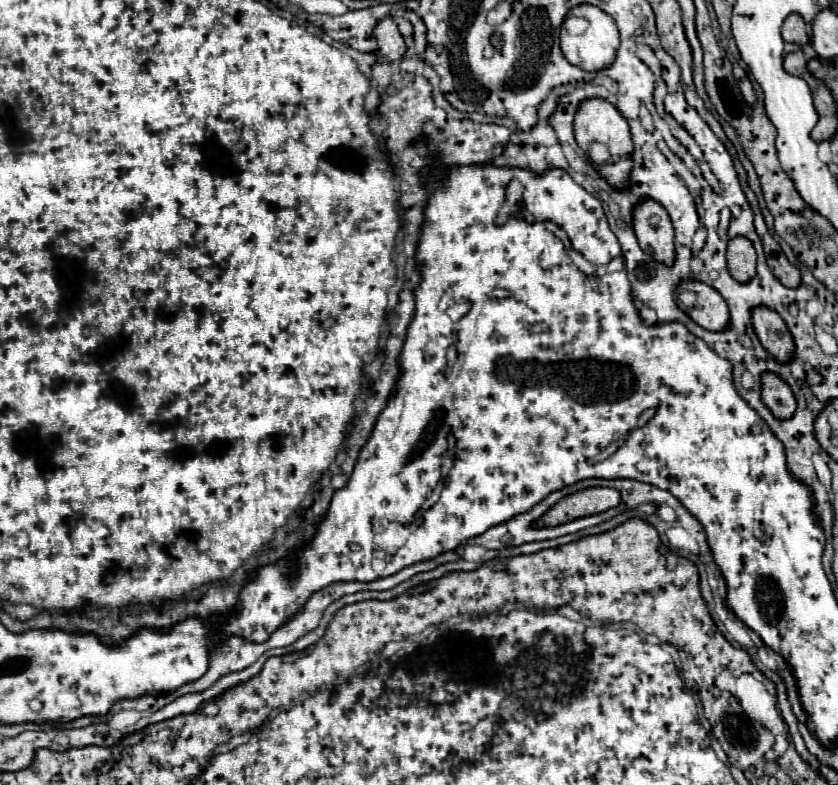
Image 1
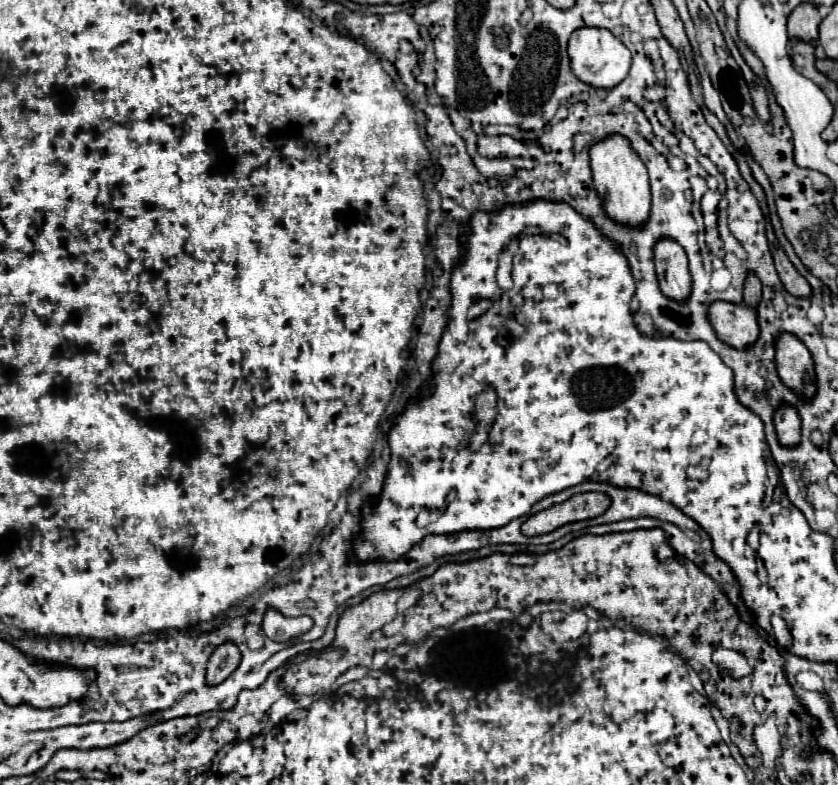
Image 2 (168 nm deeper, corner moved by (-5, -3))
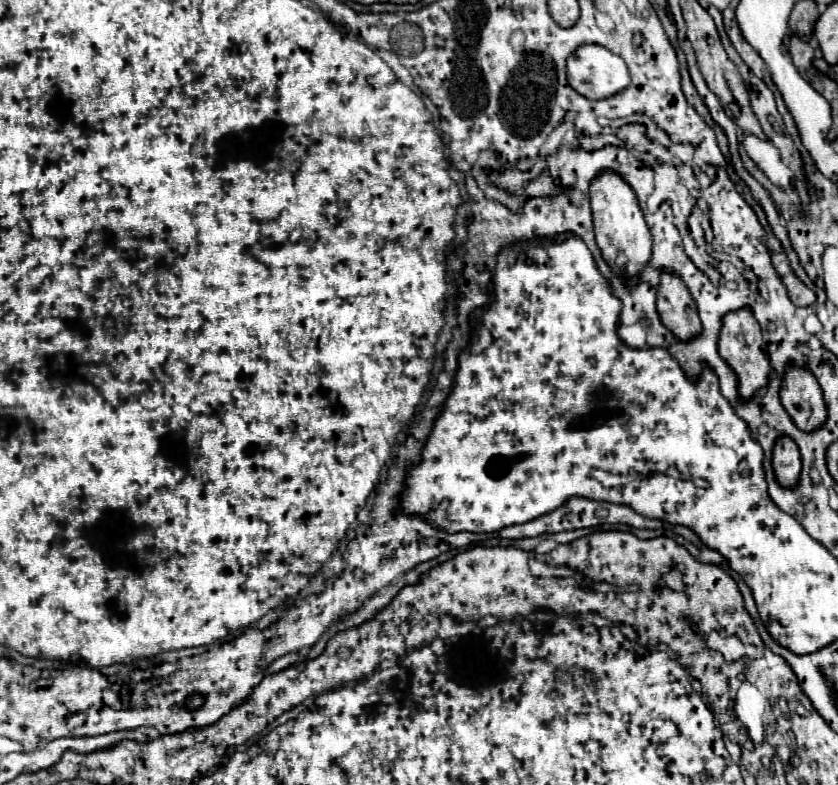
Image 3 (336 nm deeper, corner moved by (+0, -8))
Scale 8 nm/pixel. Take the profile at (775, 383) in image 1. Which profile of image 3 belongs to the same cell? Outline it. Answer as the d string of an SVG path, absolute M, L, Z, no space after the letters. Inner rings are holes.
M779 436L773 446L773 470L781 486L793 486L801 472L801 454L793 438Z

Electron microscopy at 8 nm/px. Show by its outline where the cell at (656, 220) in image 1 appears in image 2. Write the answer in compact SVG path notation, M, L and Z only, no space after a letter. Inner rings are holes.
M660 239L654 247L654 263L660 291L672 301L686 301L690 297L692 277L684 249L672 239Z

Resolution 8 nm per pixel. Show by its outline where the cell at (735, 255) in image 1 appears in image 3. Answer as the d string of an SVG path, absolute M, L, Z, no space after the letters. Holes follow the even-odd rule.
M747 306L733 310L733 312L727 312L721 322L723 322L723 326L721 326L721 332L719 332L719 354L737 372L739 394L743 398L751 398L759 388L767 386L767 376L769 376L769 370L771 370L759 322L755 320L751 308L747 308Z

